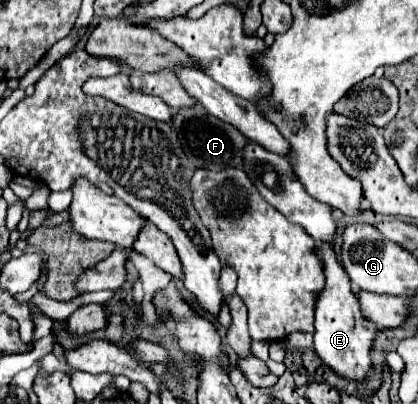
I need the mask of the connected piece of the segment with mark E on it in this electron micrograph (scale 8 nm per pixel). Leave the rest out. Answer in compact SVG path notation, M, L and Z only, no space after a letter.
M323 244L317 248L317 256L323 256L323 266L325 266L325 290L317 298L317 308L315 308L315 336L313 336L313 350L315 354L323 360L325 366L329 366L337 376L351 380L351 382L363 382L369 378L369 372L373 368L371 364L371 350L373 350L373 340L375 340L375 324L367 322L361 314L359 302L351 290L351 280L343 266L337 262L335 252L331 246Z

